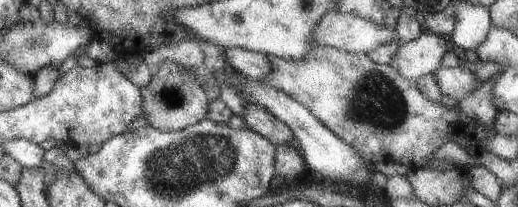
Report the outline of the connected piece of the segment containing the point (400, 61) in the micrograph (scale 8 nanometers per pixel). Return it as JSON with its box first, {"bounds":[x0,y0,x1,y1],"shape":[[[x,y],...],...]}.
{"bounds":[389,30,446,81],"shape":[[[423,30],[417,38],[402,42],[389,65],[405,79],[417,81],[421,76],[433,73],[446,54],[446,41],[442,36]]]}

